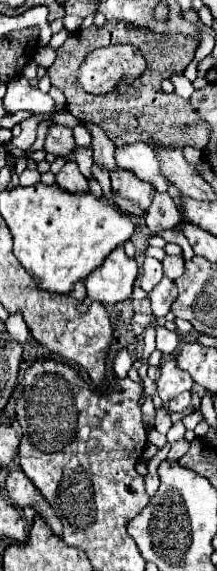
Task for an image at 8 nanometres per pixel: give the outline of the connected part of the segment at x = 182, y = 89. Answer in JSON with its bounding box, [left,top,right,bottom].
[171,76,195,98]

